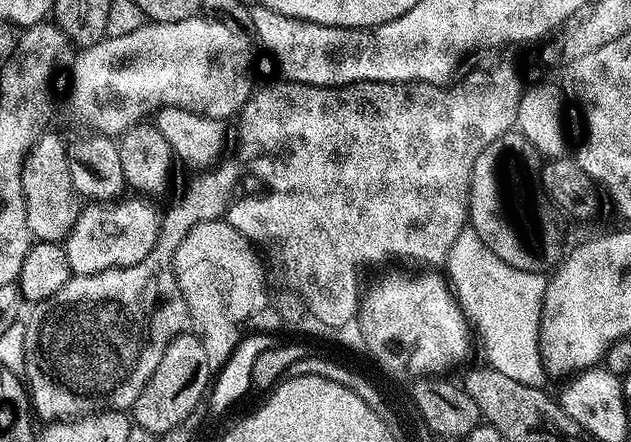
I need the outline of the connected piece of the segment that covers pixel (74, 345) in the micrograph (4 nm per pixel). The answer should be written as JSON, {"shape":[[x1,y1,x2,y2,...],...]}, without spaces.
{"shape":[[224,164,221,168,211,168,204,170,209,170,209,172,201,171,196,174,201,174,201,176,193,178,192,185,185,192,184,197,169,212,165,211,163,213,160,237,156,239,154,250,150,250,150,254,146,254,146,258,142,258,142,262,138,262,129,268,111,268,98,274,72,275,66,282,66,286,62,286,62,290,58,290,58,294,50,294,50,298,46,298,31,309,32,317,29,318,28,329,24,332,24,372,22,371,22,379,26,385,30,407,39,419,41,416,44,422,59,422,61,420,75,420,79,417,90,416,105,410,131,409,132,403,138,398,138,394,142,394,146,382,150,382,150,374,154,374,154,370,158,370,158,362,162,362,162,354,166,354,166,346,170,346,170,342,174,337,181,335,189,327,187,303,184,300,183,291,180,289,180,284,176,280,175,270,172,267,175,251,178,250,178,246,181,246,182,240,190,234,192,227,198,226,204,220,221,219,227,213,234,197,237,195,237,193,235,194,236,183,240,180,240,168,236,164]]}

